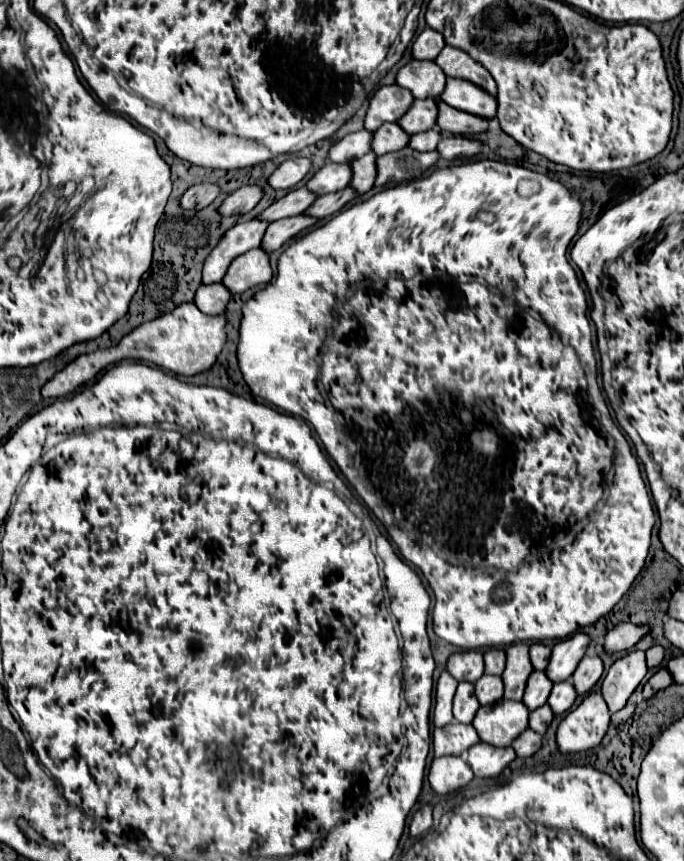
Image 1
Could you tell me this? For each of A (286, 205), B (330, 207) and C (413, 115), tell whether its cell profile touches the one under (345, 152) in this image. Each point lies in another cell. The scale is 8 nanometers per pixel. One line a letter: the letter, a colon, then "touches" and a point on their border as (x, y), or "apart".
A: apart
B: apart
C: apart

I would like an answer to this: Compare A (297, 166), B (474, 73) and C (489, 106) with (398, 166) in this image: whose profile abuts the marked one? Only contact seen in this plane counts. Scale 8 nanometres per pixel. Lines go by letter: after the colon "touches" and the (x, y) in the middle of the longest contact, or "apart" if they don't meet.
A: apart
B: apart
C: apart

